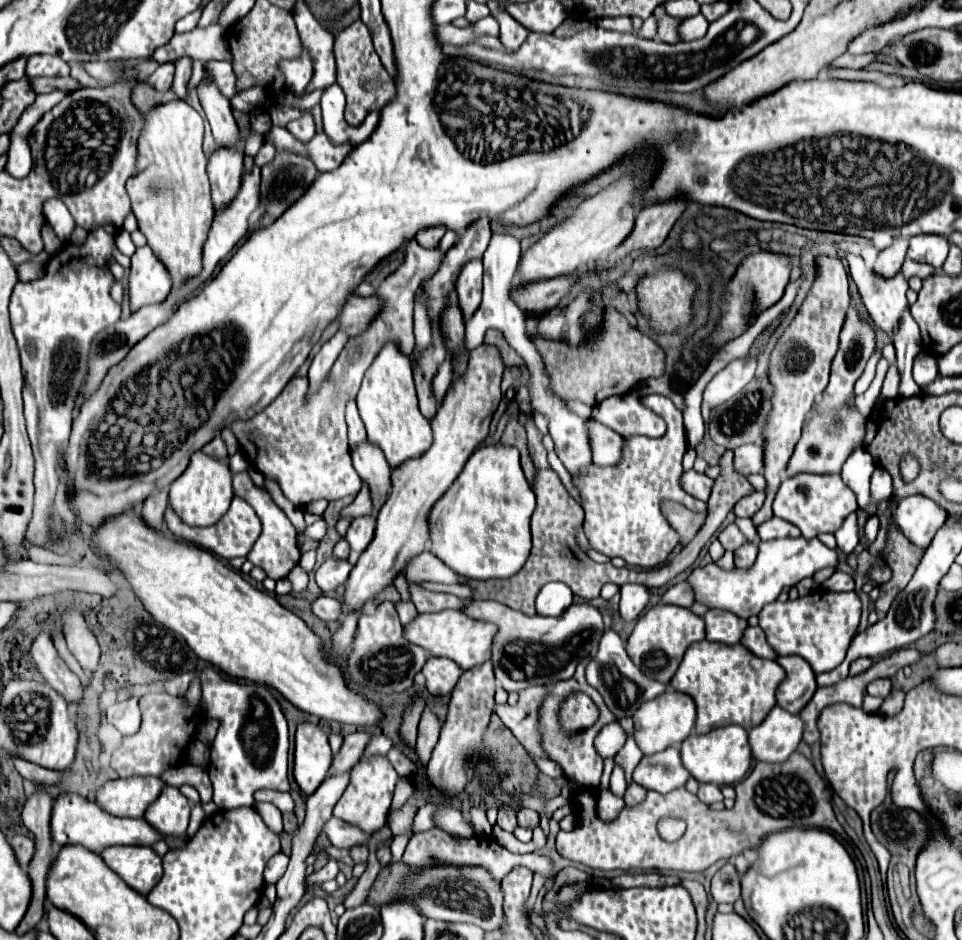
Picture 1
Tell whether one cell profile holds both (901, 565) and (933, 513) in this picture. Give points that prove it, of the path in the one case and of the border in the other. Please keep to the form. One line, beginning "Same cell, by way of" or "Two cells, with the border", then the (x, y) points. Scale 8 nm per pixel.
Two cells, with the border (895, 529), (901, 531), (909, 539), (909, 542), (911, 542), (911, 544), (914, 544), (916, 547), (924, 549)

